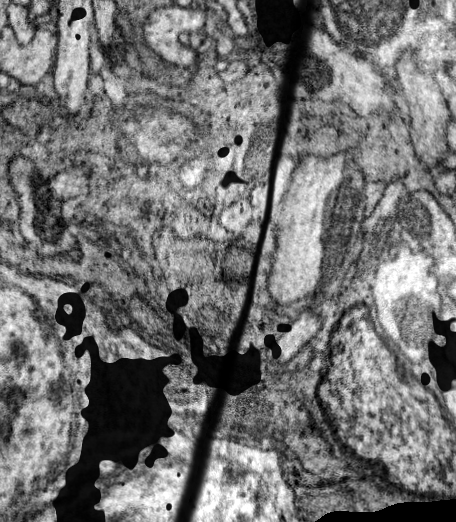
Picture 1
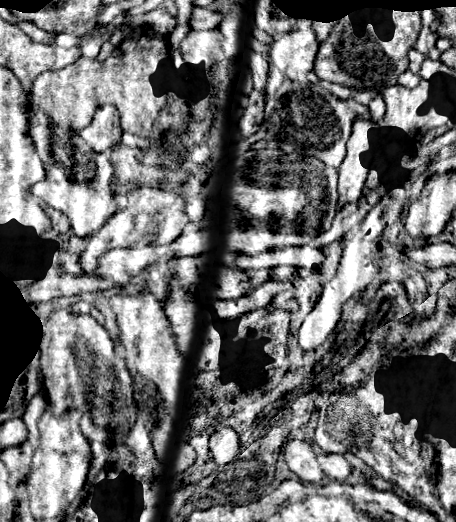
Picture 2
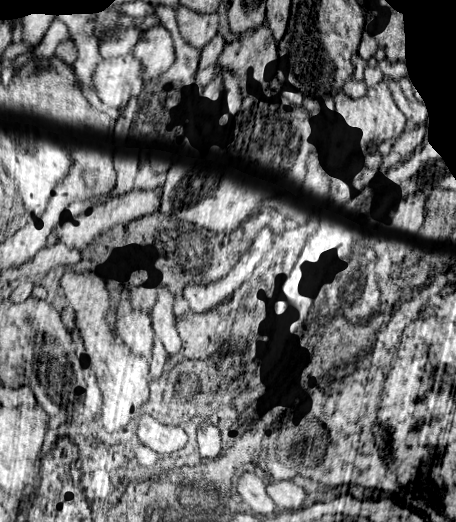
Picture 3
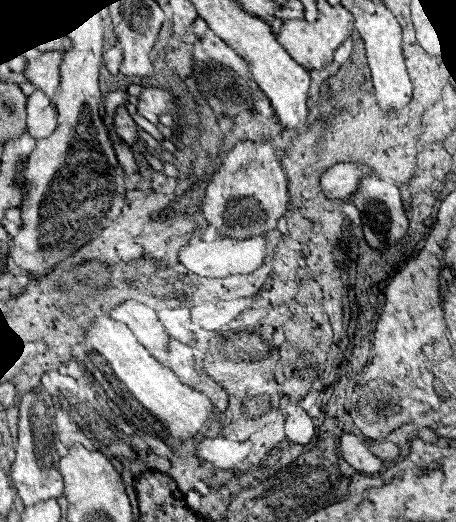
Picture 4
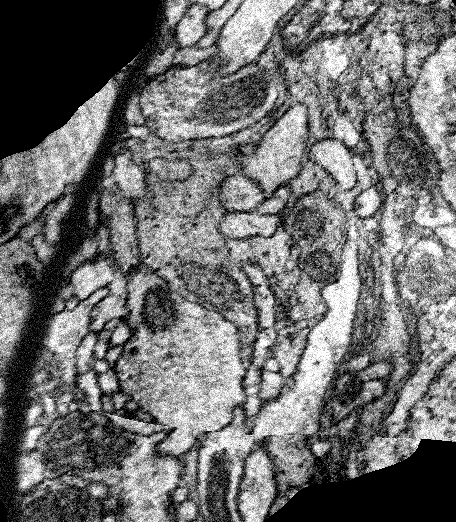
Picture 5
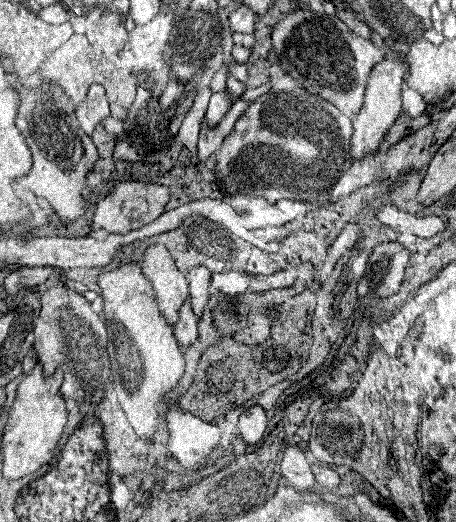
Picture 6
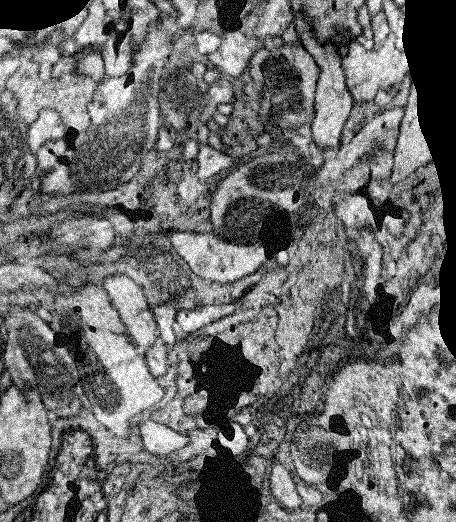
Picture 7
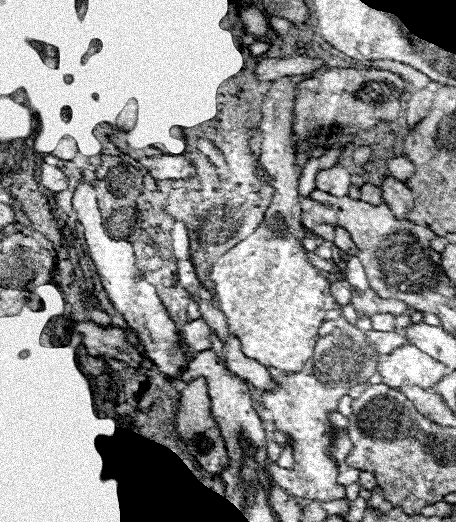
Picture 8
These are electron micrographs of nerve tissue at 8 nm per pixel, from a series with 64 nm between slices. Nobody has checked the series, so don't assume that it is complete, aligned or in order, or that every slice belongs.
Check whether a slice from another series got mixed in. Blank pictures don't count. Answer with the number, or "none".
none

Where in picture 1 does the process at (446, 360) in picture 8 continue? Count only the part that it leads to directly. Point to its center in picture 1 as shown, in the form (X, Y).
(160, 29)

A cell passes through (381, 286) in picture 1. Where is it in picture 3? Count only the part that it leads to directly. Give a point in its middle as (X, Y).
(22, 422)

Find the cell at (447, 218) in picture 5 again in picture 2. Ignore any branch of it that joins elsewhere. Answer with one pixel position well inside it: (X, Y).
(301, 459)

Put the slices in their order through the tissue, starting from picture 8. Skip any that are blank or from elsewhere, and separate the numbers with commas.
8, 5, 3, 2, 6, 7, 4, 1

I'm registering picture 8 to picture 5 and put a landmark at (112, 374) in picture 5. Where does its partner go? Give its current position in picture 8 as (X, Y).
(337, 284)

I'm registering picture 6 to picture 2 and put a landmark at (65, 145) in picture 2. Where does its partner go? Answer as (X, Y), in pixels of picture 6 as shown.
(57, 132)

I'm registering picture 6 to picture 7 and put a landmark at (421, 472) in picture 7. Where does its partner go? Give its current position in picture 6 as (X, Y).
(450, 464)

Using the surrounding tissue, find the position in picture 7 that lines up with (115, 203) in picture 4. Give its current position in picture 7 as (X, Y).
(141, 163)

